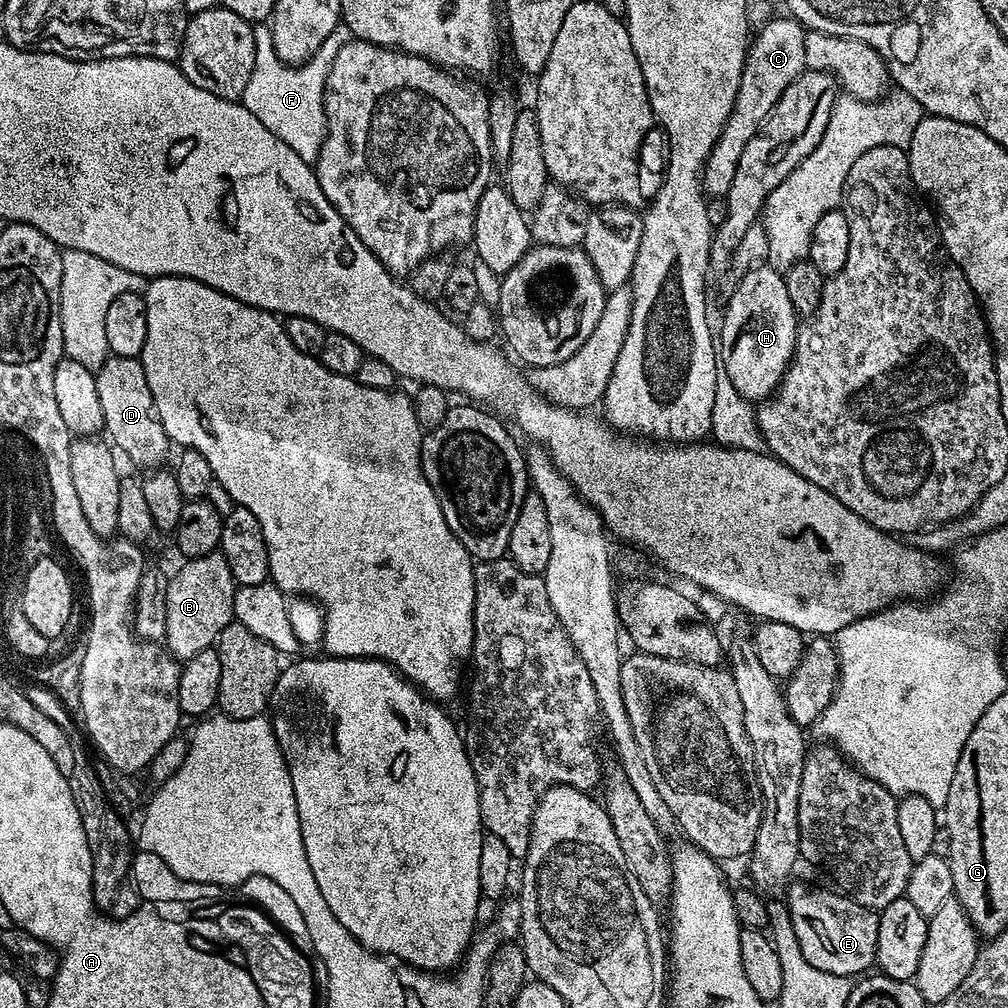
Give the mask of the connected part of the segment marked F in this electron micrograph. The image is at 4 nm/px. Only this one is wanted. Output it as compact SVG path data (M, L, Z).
M342 22L337 24L330 38L322 42L320 49L309 60L293 66L285 64L274 50L272 30L267 23L257 23L255 30L254 70L250 70L250 82L246 82L243 106L258 118L258 122L262 122L262 126L266 126L266 130L270 130L270 134L282 138L282 142L286 142L286 146L290 146L290 150L294 150L298 158L315 165L322 150L322 142L328 137L324 113L324 83L338 50L353 39L352 31Z

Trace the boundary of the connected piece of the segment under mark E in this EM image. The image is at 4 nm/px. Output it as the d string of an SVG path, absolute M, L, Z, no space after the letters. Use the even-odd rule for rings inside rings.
M800 892L786 905L786 911L792 916L798 946L810 966L818 966L826 974L856 978L876 963L880 918L851 896L836 892Z

